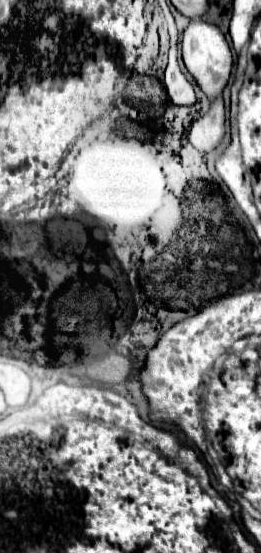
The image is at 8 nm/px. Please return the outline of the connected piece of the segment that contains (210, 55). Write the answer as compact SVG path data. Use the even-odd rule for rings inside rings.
M203 17L191 19L183 31L183 43L181 45L183 45L183 61L185 61L187 71L195 77L197 85L205 91L205 95L209 99L215 99L223 91L223 87L227 85L229 75L231 75L231 67L233 67L231 49L229 49L225 35L221 33L221 29L215 23L205 21Z

